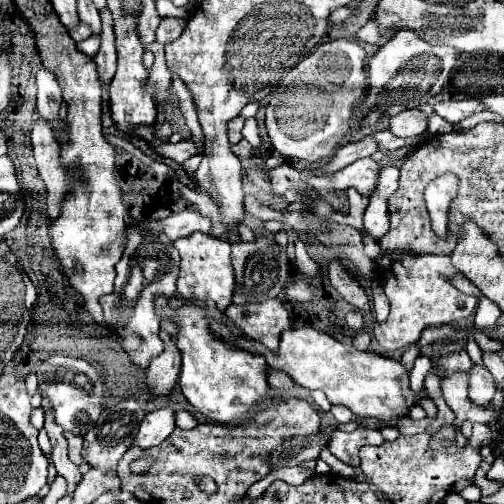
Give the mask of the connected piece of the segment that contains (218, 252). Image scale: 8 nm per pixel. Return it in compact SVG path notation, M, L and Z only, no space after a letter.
M196 232L188 238L174 242L174 248L180 252L180 274L178 274L178 294L204 304L212 300L220 312L224 312L232 302L234 292L234 268L230 264L230 244L226 240Z

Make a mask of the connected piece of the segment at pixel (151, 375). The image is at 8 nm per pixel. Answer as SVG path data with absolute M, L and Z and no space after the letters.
M164 324L160 328L160 336L164 340L164 352L156 356L146 370L148 392L158 398L164 398L174 390L180 374L180 352L168 332L174 332L174 326Z

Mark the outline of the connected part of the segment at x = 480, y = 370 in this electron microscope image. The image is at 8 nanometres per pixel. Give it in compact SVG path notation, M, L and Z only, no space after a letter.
M474 364L470 371L469 398L477 405L490 403L496 393L494 378L483 365Z

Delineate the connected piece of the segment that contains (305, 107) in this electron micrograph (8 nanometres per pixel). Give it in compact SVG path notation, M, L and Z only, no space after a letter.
M334 40L334 42L322 44L316 52L312 52L298 66L294 66L286 74L286 78L280 80L280 84L274 88L274 92L266 100L266 130L268 130L272 148L292 160L304 160L304 164L310 164L310 166L328 162L344 142L342 138L346 136L350 128L352 108L366 96L364 60L366 60L366 52L358 42Z

